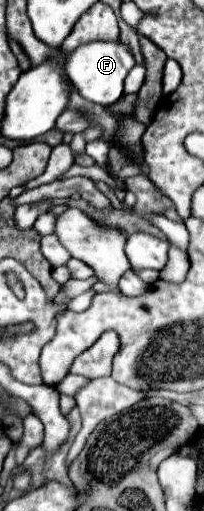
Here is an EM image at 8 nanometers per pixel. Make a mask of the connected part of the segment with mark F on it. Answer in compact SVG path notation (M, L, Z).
M91 41L81 47L77 47L73 53L69 53L65 69L81 97L85 97L91 103L97 105L111 105L121 99L123 95L123 81L127 73L133 69L135 59L131 49L121 41Z

